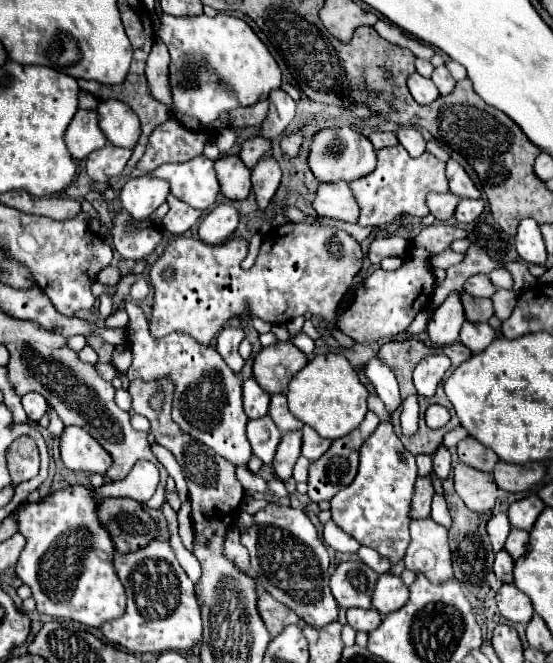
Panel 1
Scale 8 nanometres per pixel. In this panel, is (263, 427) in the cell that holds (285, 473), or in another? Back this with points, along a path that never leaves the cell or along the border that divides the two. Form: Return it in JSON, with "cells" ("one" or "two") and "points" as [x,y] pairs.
{"cells":"two","points":[[272,465],[278,444],[282,439],[283,433]]}

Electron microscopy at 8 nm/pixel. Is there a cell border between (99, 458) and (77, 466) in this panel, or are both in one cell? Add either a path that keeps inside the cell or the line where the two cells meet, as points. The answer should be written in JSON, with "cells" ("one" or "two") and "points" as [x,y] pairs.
{"cells":"one","points":[[86,461]]}

